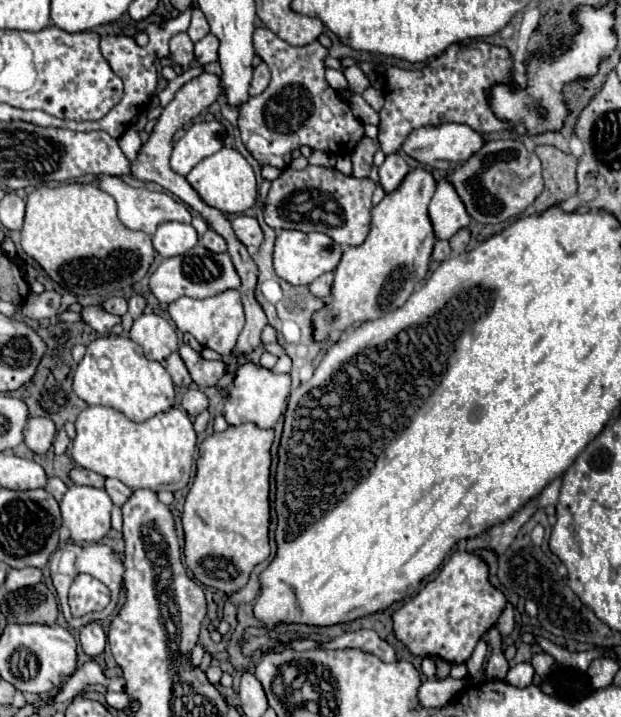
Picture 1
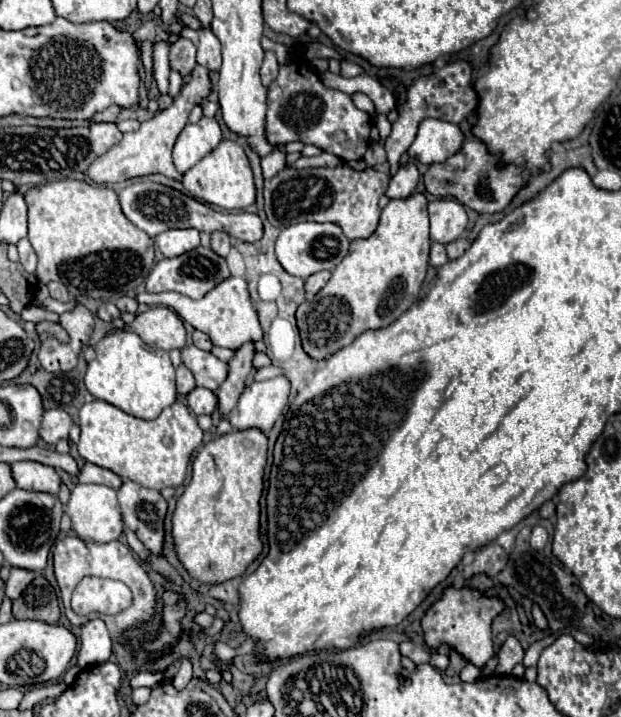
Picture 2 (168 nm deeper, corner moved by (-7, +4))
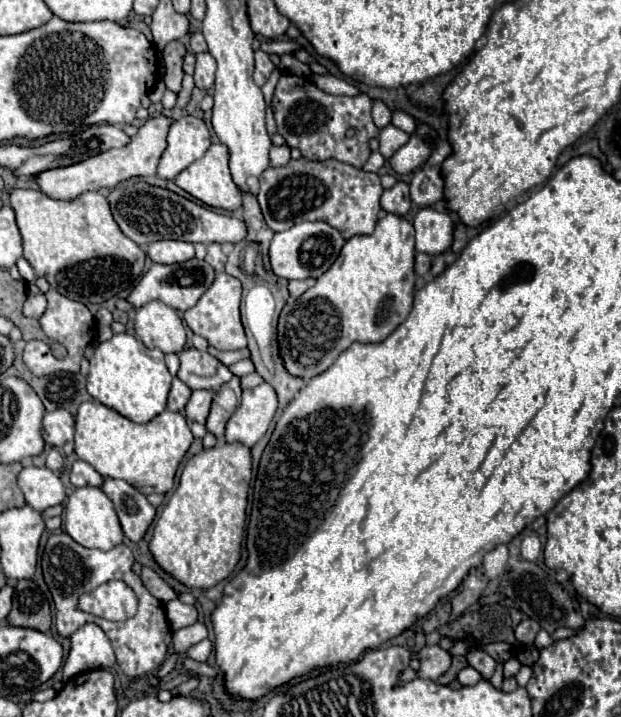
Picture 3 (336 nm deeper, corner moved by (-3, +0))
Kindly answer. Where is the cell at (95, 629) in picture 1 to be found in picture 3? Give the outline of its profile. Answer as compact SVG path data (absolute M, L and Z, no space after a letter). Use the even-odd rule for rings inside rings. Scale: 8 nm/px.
M85 624L71 634L71 650L63 666L63 680L67 682L79 672L109 668L113 664L115 654L105 632L97 624Z

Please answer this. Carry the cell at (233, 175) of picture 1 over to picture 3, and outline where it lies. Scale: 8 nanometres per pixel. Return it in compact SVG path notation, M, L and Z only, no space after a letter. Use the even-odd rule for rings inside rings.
M213 144L201 160L193 162L189 168L185 168L175 178L175 184L207 206L215 206L215 208L223 208L223 210L237 210L243 204L243 194L239 192L237 184L231 178L231 172L229 172L229 148L225 144Z

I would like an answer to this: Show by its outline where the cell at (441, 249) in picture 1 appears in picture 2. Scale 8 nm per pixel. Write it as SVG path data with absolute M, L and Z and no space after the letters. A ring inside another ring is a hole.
M431 244L431 256L429 256L429 264L433 268L439 268L447 262L447 254L445 254L445 246L443 244Z

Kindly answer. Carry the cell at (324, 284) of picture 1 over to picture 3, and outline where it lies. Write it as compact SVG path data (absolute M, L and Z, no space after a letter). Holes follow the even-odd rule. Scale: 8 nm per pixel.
M307 278L307 280L291 280L289 282L289 292L293 298L299 298L303 292L307 292L311 286L315 284L315 278Z

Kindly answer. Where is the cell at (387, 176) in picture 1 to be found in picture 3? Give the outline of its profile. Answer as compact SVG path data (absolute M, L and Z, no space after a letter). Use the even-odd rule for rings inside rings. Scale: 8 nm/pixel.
M397 182L393 188L385 190L381 194L381 208L385 212L393 212L397 216L405 216L409 206L411 206L411 198L409 198L409 192L407 192L409 184L405 182Z

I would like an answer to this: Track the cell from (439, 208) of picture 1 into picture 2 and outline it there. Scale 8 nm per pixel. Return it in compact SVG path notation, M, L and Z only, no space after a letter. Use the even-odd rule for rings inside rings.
M433 200L429 202L431 242L449 244L467 230L465 208L457 200Z

